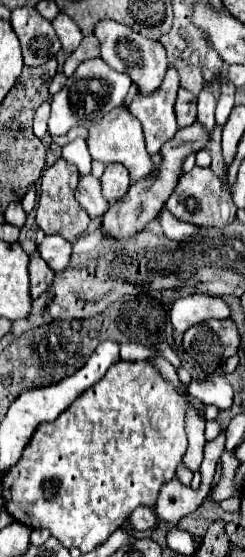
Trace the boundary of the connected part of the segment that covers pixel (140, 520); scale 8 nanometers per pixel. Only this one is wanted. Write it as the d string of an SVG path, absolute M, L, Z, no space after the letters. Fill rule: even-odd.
M138 507L138 509L130 515L130 521L132 521L134 531L146 531L146 529L150 529L150 527L154 525L156 515L154 515L154 511L148 509L148 507Z

